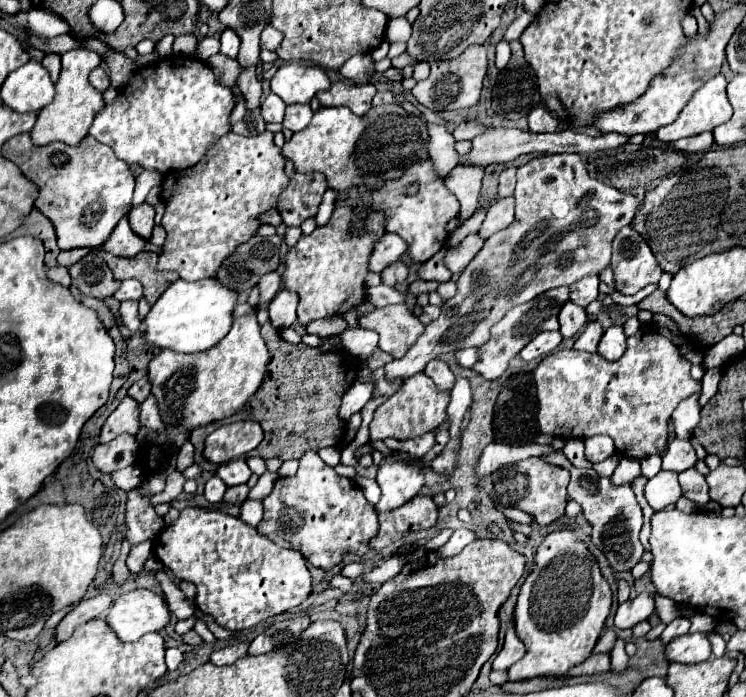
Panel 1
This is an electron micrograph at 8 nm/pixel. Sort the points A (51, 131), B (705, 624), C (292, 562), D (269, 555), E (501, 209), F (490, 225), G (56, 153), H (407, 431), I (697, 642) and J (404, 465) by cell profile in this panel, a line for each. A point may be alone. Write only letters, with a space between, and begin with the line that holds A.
A
B
C D
E F
G
H
I
J

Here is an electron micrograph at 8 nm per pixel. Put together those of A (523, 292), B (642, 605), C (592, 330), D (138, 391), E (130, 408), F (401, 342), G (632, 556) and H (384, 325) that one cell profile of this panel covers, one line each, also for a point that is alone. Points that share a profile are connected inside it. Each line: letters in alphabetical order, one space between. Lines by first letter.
A
B
C
D
E
F H
G

